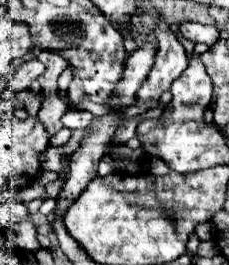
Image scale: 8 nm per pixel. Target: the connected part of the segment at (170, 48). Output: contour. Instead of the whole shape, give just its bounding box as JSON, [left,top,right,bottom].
[137,16,187,100]

